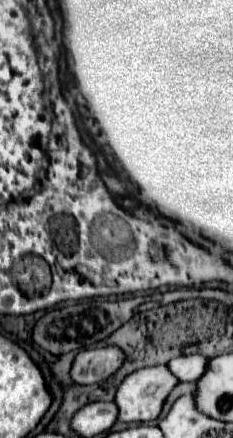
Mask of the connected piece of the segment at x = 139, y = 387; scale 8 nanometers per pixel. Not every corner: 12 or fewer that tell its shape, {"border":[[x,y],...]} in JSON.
{"border":[[168,366],[130,374],[120,422],[150,422],[180,380]]}

